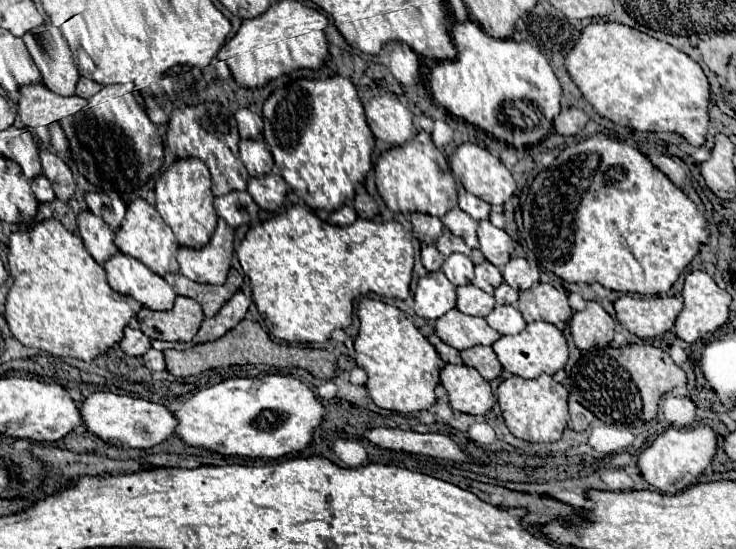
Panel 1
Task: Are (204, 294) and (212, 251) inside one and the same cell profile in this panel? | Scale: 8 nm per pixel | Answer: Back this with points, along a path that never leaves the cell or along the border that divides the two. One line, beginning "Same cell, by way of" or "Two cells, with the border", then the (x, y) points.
Two cells, with the border (179, 272), (188, 279), (198, 283), (223, 285), (231, 268)

